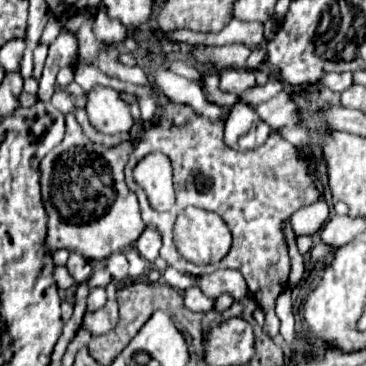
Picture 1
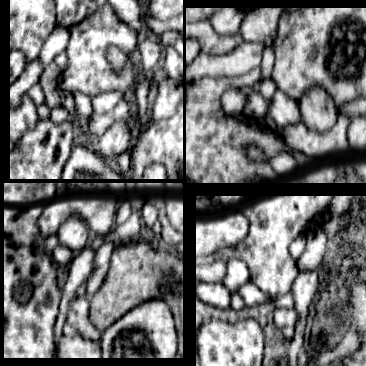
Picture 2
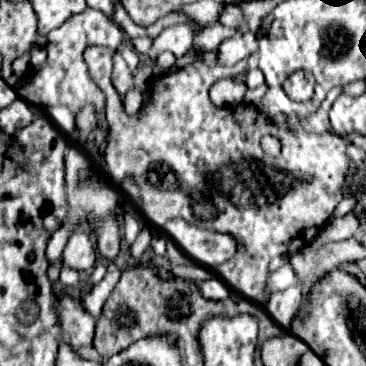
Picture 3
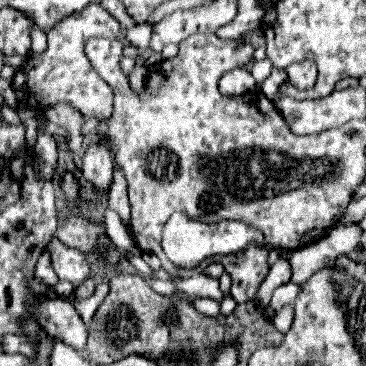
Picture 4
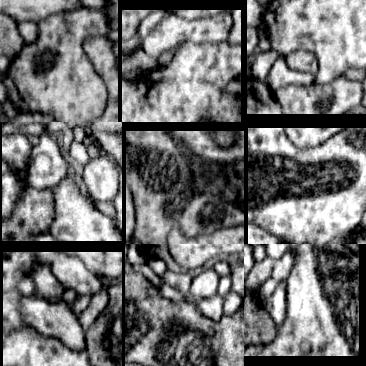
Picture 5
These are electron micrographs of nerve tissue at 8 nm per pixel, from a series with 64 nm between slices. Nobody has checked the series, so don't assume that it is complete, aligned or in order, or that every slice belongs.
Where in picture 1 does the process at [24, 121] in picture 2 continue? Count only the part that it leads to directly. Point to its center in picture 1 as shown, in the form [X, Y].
[6, 101]

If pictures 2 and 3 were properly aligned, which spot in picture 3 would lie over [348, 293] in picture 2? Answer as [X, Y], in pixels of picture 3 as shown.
[334, 299]

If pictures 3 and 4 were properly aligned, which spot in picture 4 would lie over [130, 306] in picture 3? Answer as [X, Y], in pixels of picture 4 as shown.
[124, 314]

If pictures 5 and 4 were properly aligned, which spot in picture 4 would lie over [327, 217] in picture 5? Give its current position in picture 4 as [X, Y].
[324, 212]

